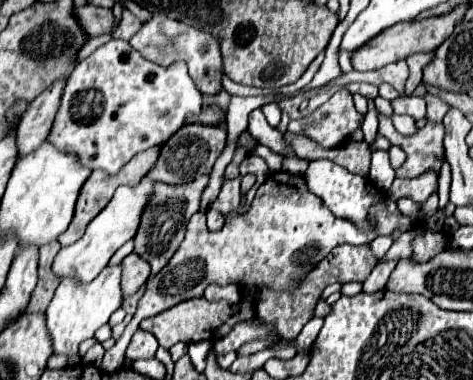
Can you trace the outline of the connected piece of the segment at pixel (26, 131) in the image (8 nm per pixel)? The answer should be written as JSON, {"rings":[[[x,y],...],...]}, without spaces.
{"rings":[[[53,83],[43,95],[39,95],[27,111],[23,113],[23,119],[17,129],[17,157],[25,157],[31,151],[35,151],[47,137],[47,131],[51,129],[51,119],[55,117],[55,111],[59,109],[59,95],[63,93],[63,83]]]}

